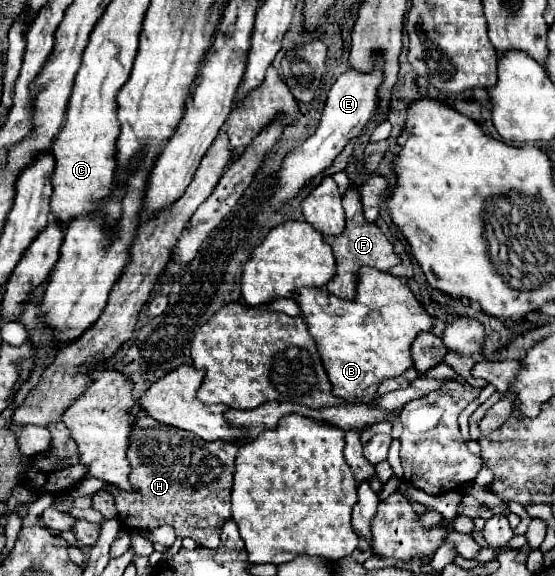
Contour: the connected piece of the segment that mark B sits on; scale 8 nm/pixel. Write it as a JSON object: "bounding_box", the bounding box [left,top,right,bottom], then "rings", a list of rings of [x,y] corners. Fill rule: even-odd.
{"bounding_box":[294,266,432,402],"rings":[[[362,266],[356,282],[356,298],[342,300],[332,296],[324,288],[294,290],[294,300],[302,310],[302,318],[308,320],[308,332],[318,346],[318,354],[332,382],[332,394],[346,402],[370,402],[376,396],[378,384],[388,376],[400,376],[412,364],[410,346],[418,332],[432,328],[430,314],[414,298],[406,282],[390,272],[380,272],[370,266]]]}

